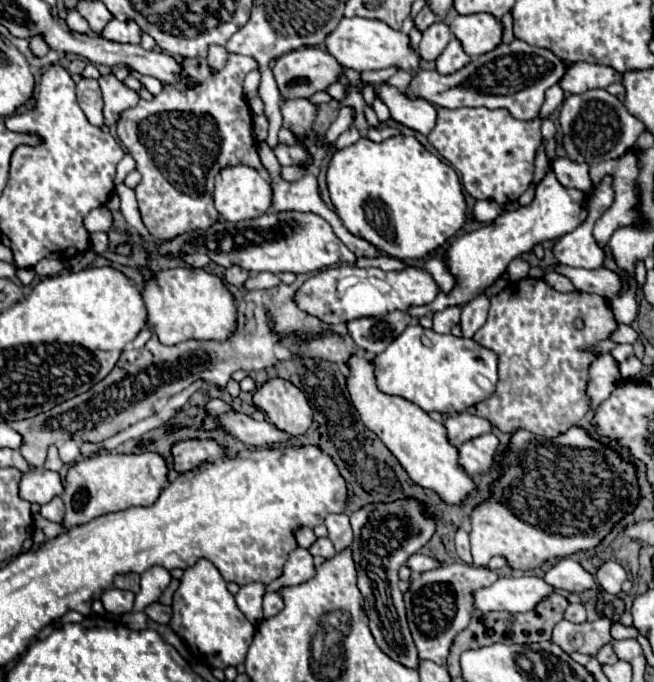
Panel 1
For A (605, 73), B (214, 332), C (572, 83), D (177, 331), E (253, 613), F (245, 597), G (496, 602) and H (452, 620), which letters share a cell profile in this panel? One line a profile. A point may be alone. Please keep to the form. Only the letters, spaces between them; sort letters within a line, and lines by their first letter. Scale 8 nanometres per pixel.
A C
B D
E F
G
H

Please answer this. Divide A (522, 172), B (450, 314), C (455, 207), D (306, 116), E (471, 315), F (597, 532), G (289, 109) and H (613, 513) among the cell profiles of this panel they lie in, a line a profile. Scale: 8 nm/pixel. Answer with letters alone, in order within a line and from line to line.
A
B
C
D G
E
F H

